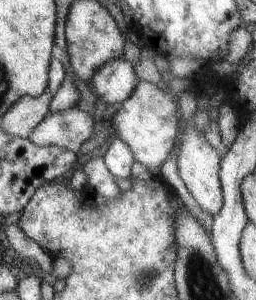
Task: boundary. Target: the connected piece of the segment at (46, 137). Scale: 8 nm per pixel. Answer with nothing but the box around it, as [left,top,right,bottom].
[28,108,95,153]

